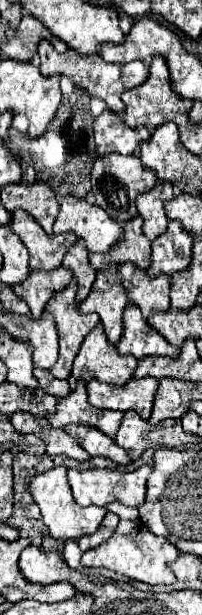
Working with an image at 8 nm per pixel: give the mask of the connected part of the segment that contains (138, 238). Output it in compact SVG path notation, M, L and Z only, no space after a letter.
M133 217L125 229L123 229L123 241L109 251L107 255L89 255L89 263L95 271L103 271L111 265L121 265L121 263L133 263L141 271L147 271L151 265L151 243L145 239L143 231L143 219Z

